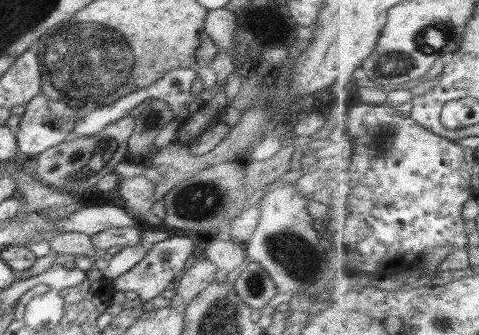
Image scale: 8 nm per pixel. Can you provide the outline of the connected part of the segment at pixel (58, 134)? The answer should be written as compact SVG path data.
M44 93L36 94L36 97L25 105L25 109L19 122L19 129L16 131L16 140L19 151L31 158L36 158L42 151L53 148L64 141L72 140L76 121L84 117L84 110L80 106L70 107L68 103L55 101Z

